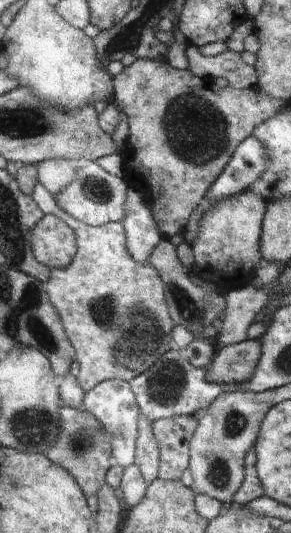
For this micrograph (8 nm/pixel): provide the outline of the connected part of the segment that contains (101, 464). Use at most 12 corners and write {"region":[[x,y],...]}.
{"region":[[64,404],[45,455],[76,474],[98,516],[112,436],[86,408]]}

